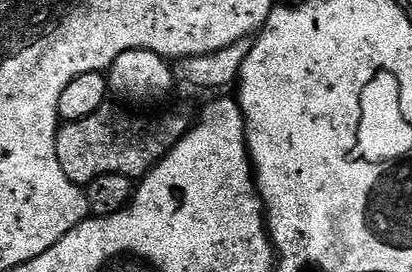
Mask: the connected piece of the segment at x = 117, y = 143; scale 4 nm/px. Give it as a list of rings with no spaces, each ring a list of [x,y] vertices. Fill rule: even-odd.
[[[109,108],[101,109],[88,115],[88,119],[65,122],[58,130],[56,153],[60,165],[80,186],[109,173],[135,179],[145,177],[192,128],[192,121],[182,113],[166,113],[155,121],[133,121],[130,117],[110,117],[110,112]]]

